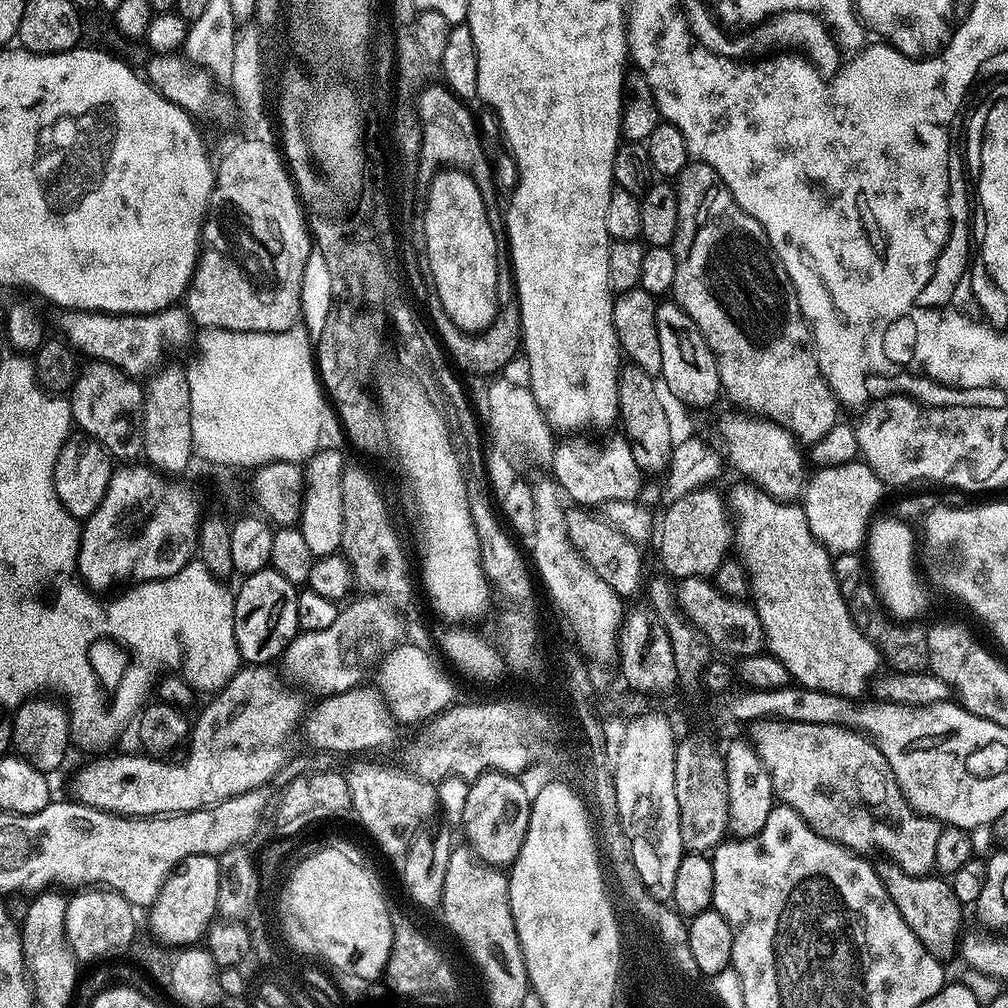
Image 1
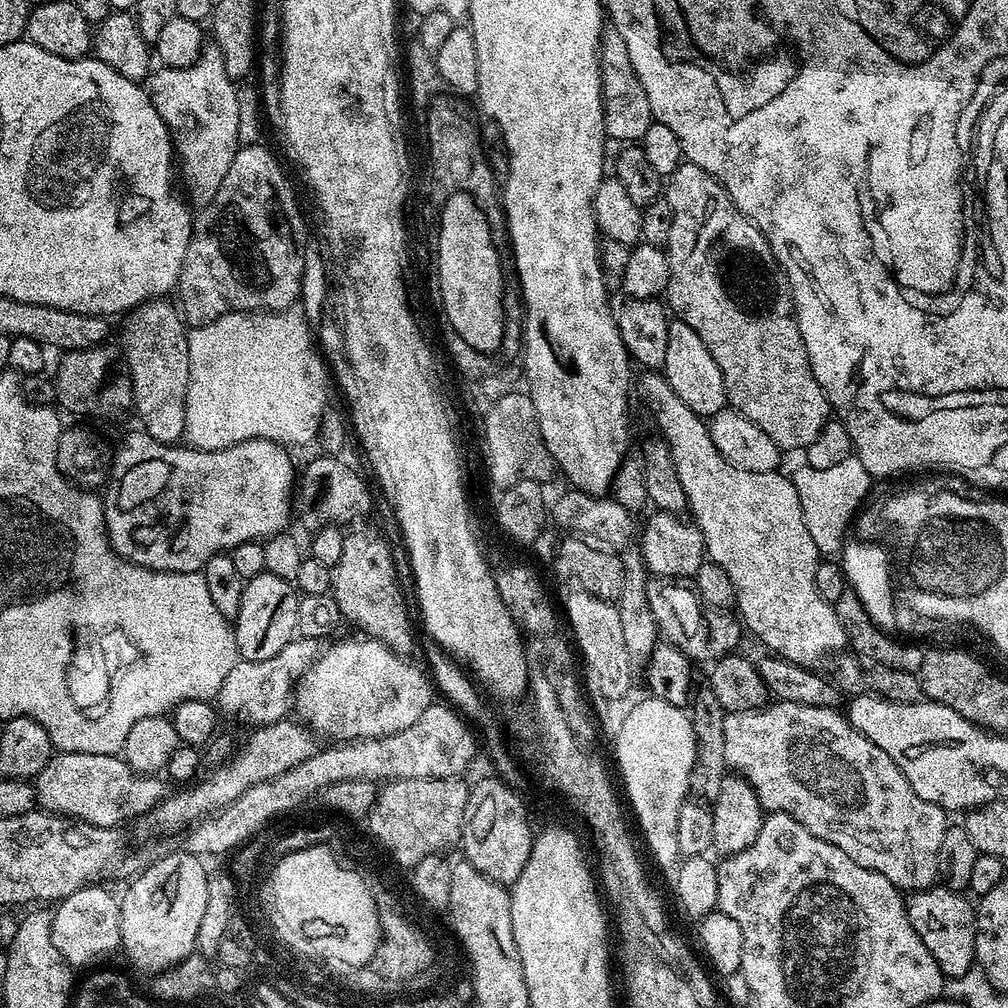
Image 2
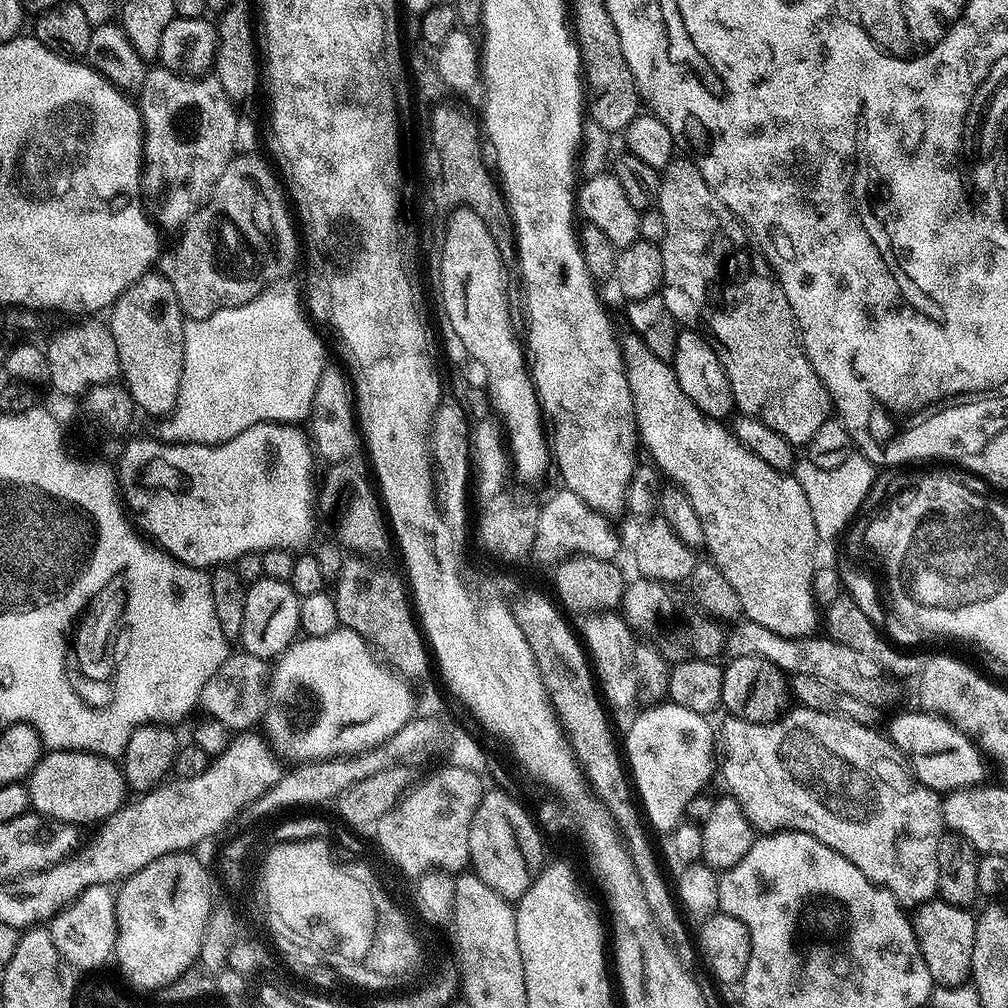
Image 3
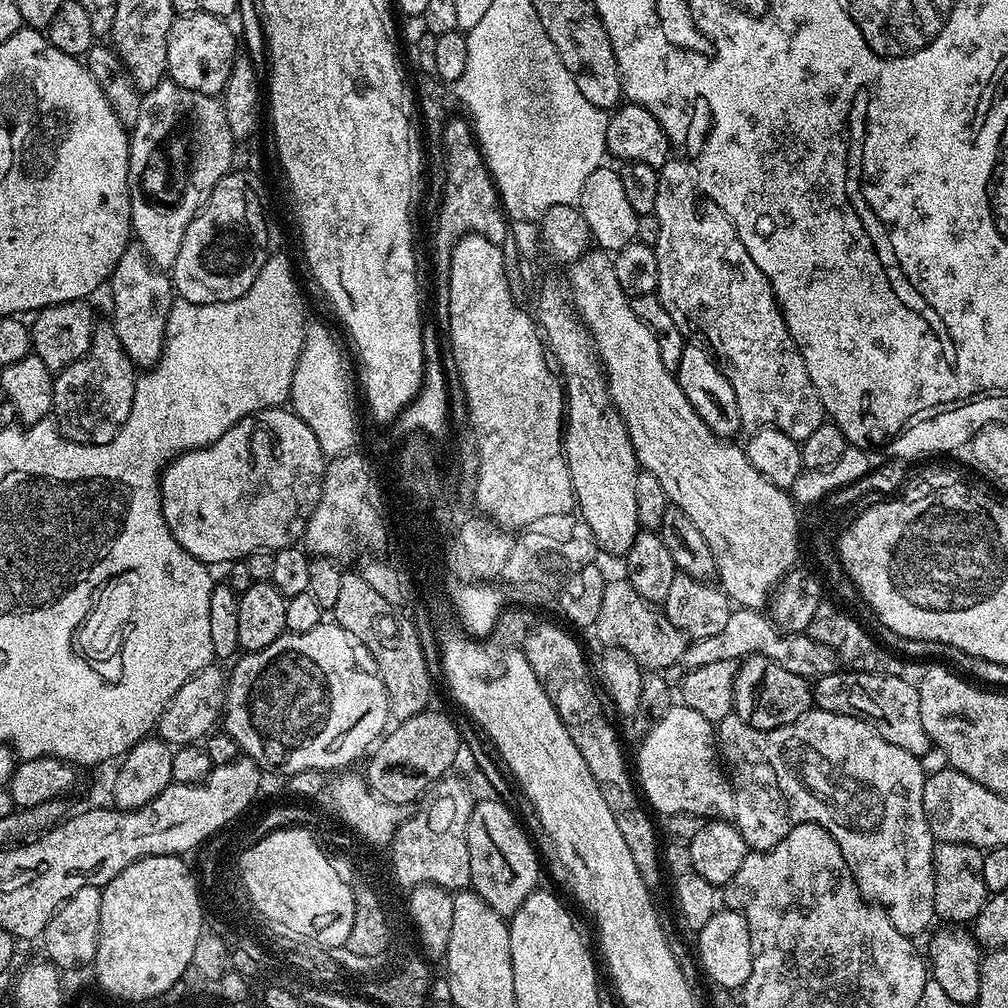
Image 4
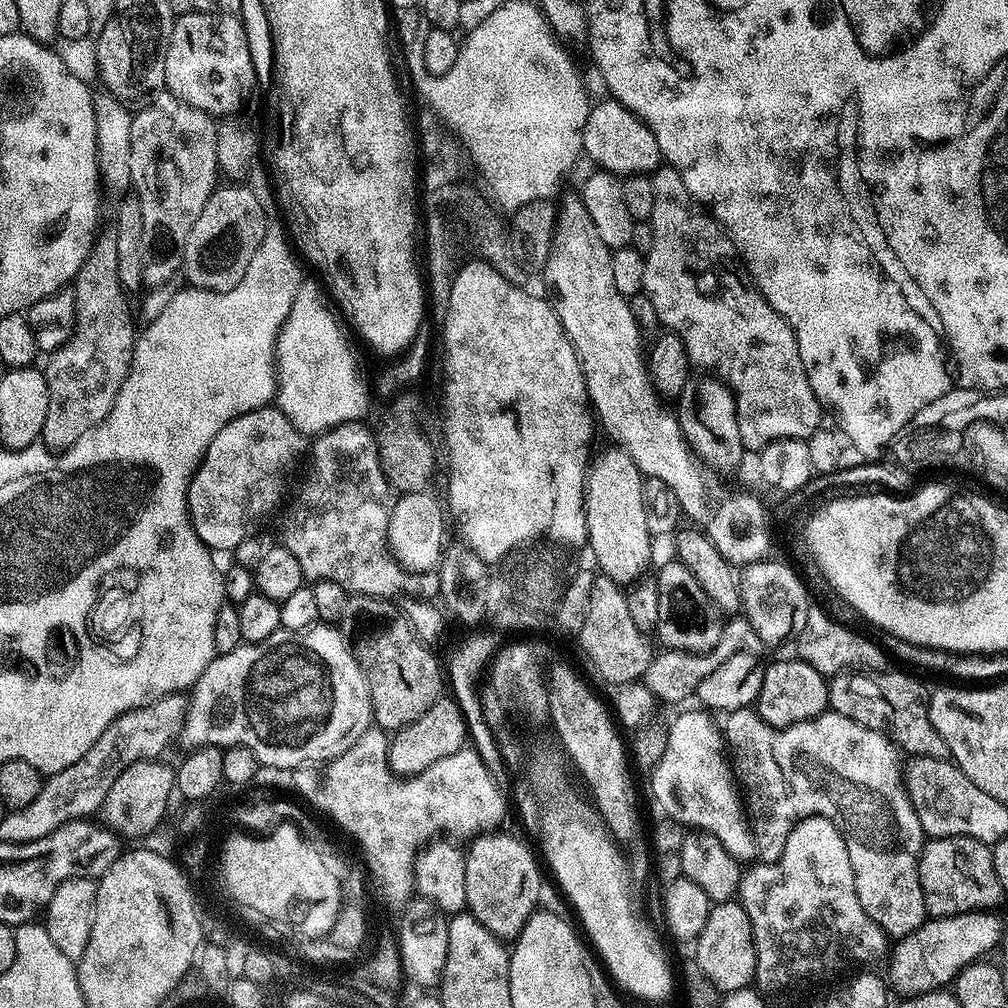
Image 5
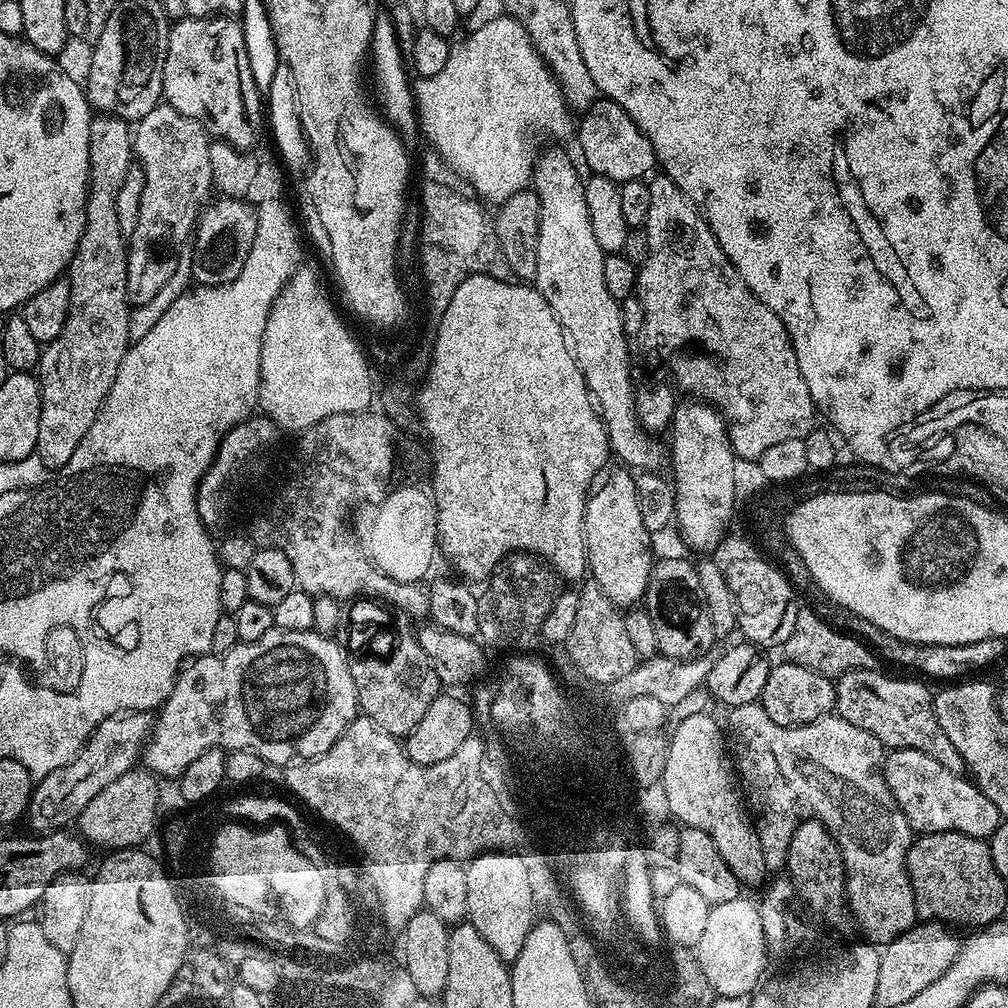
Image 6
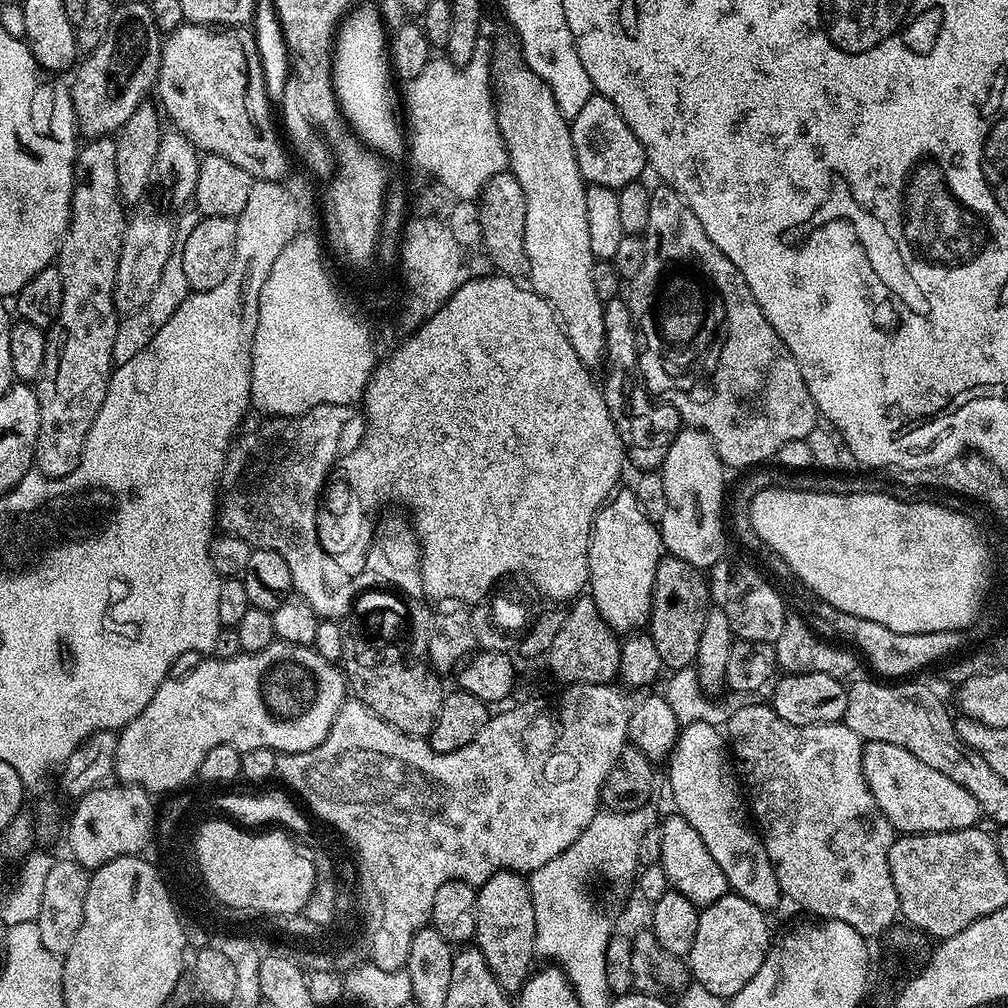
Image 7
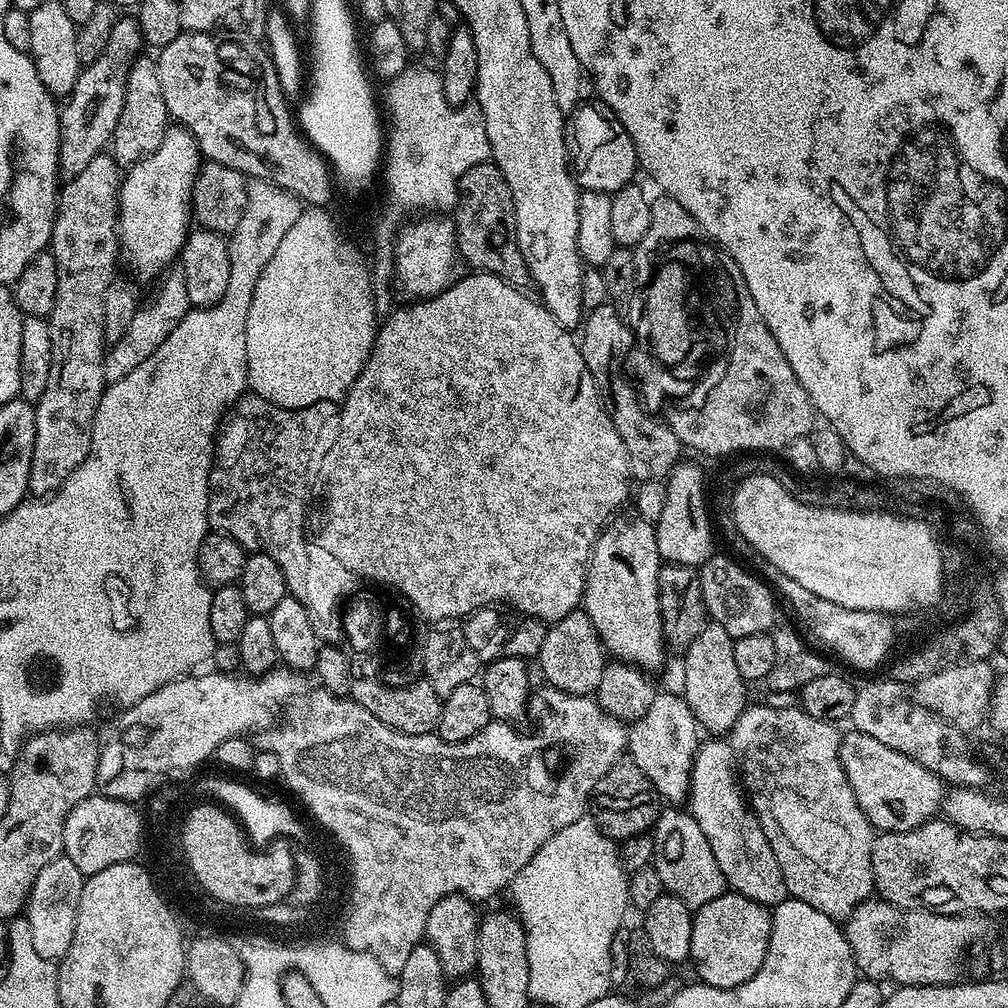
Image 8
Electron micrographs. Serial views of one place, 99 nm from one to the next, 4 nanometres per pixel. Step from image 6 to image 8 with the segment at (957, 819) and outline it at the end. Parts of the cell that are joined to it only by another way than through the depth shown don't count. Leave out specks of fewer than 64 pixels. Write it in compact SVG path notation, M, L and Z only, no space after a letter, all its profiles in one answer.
M848 730L840 737L840 761L842 770L862 806L862 814L872 823L873 829L880 832L905 832L922 826L941 811L946 795L945 781L935 776L926 766L890 750L878 738Z

